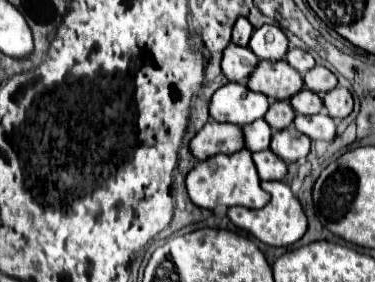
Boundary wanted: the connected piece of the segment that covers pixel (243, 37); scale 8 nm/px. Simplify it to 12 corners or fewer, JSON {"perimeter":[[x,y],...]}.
{"perimeter":[[237,18],[233,26],[233,42],[247,46],[253,34],[247,18]]}

